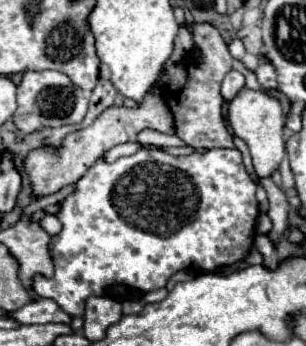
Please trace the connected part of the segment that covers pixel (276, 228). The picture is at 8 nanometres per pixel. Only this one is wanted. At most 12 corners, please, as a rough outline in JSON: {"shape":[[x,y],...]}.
{"shape":[[271,178],[257,180],[269,198],[273,230],[269,238],[279,242],[287,228],[289,202]]}

